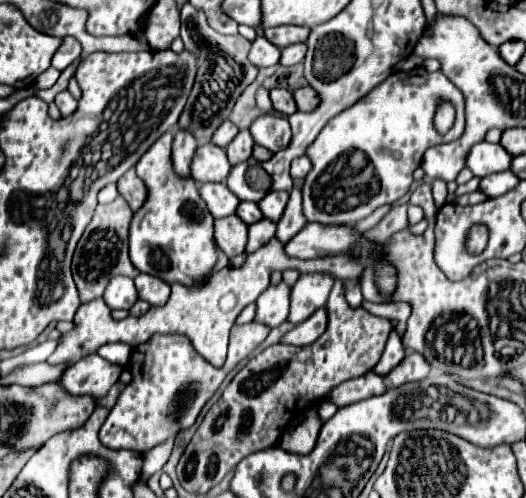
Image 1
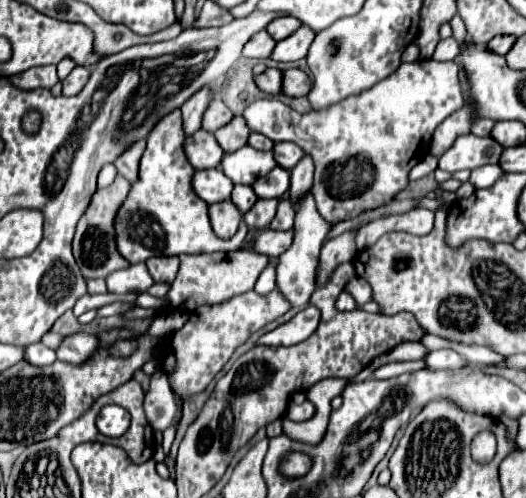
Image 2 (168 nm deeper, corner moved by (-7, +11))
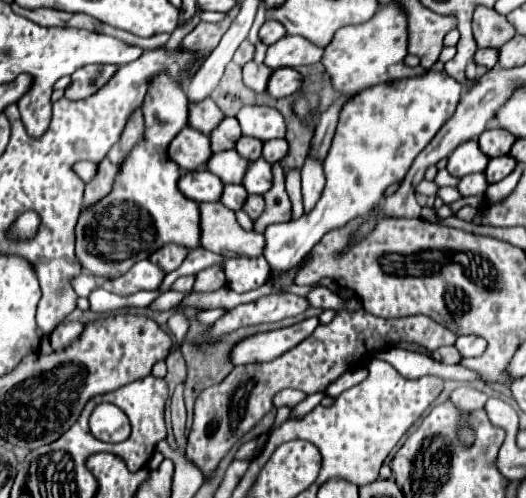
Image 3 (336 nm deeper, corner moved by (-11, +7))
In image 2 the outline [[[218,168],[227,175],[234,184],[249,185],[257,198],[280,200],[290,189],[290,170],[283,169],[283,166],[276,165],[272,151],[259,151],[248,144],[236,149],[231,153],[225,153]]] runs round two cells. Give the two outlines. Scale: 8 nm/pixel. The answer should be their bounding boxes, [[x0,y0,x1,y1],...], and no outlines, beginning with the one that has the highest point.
[[218,144,276,186],[250,165,290,200]]

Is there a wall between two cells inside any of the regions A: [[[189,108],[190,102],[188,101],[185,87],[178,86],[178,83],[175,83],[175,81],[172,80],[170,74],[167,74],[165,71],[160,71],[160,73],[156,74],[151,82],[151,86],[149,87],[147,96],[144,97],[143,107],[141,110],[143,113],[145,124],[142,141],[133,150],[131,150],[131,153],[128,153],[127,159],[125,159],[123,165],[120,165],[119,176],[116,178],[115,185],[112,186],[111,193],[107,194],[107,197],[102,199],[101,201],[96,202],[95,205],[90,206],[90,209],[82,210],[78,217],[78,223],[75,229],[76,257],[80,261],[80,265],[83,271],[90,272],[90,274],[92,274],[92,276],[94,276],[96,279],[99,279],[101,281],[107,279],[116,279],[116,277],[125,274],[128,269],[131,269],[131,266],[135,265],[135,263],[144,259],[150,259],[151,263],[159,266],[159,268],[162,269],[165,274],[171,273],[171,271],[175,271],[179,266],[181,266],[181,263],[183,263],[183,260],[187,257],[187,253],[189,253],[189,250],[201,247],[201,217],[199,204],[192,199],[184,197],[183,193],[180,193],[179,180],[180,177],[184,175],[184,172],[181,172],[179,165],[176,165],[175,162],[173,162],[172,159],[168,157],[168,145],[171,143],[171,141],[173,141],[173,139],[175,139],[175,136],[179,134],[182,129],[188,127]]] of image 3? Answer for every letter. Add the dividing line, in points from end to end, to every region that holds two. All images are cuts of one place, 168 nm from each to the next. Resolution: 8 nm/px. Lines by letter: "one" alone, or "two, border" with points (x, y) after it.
A: two, border (188, 250), (181, 244), (169, 243), (156, 249), (149, 258)

